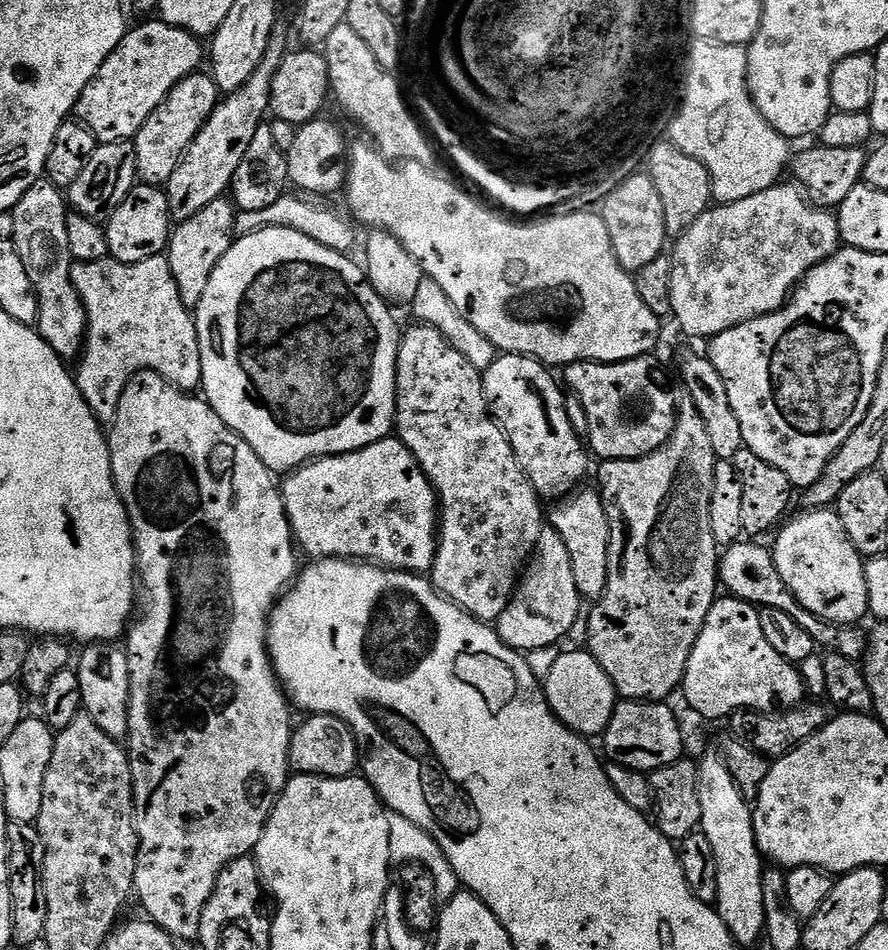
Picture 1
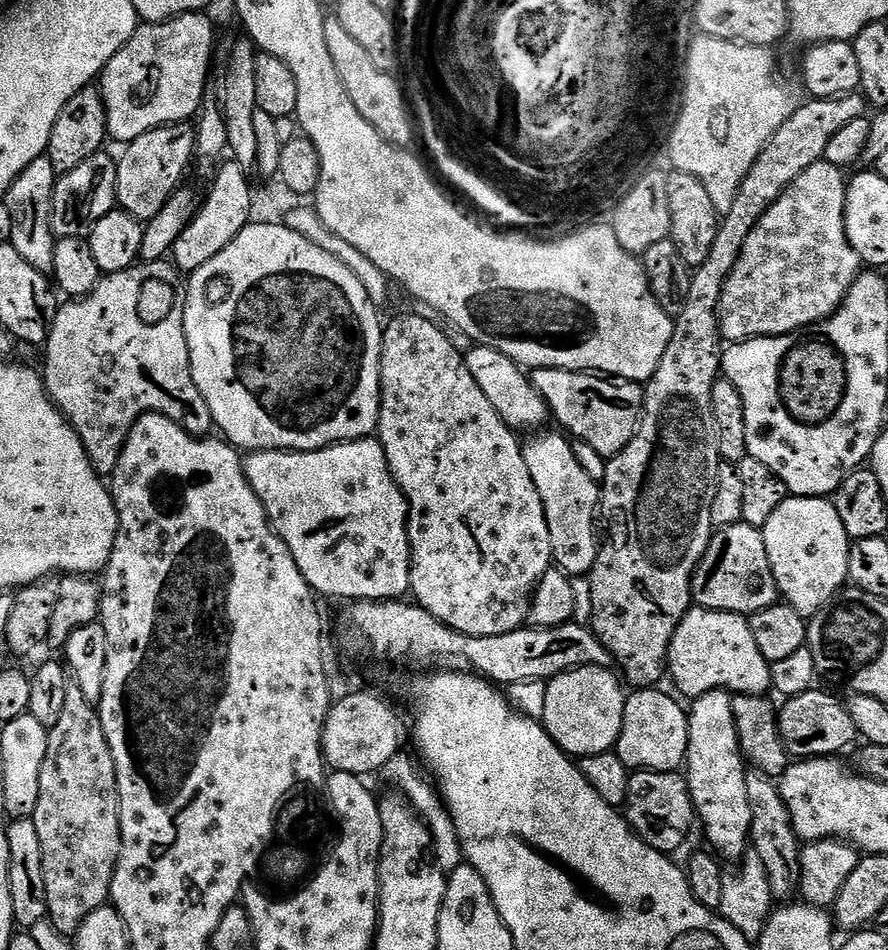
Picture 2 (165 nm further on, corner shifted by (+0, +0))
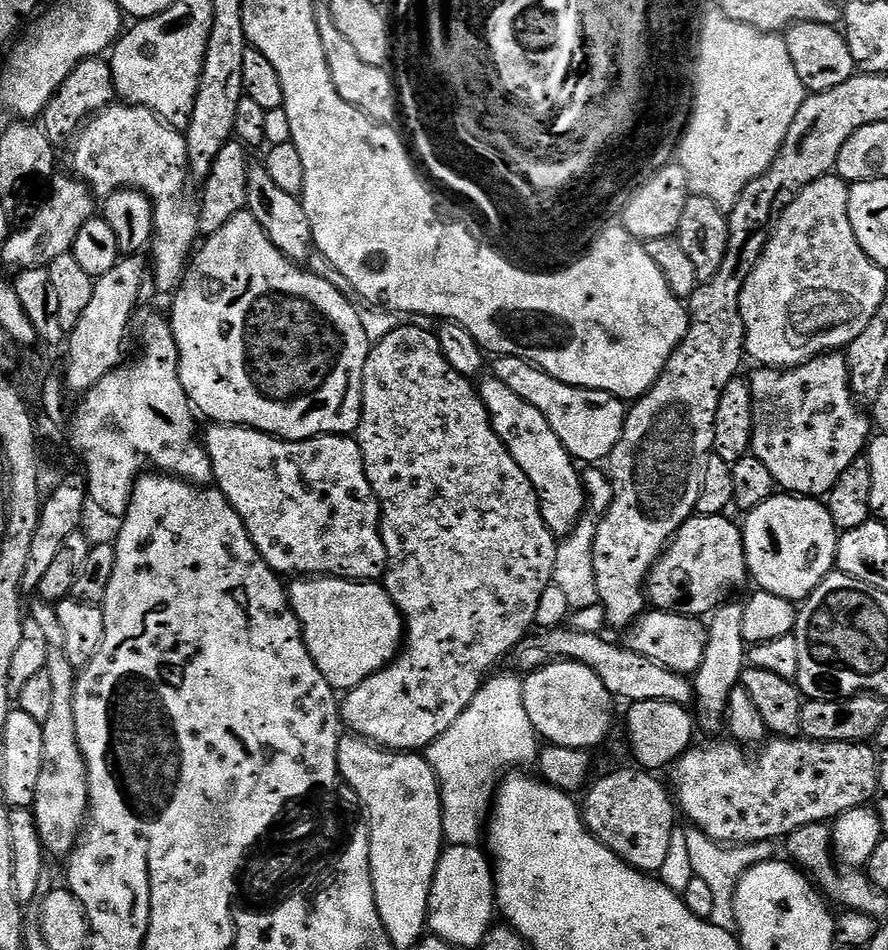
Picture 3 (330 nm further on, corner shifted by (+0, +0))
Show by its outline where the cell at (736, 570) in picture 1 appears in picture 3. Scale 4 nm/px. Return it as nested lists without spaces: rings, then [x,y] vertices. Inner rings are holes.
[[[697,514],[674,534],[648,575],[646,600],[653,609],[704,618],[725,603],[731,592],[749,583],[744,534],[741,525],[728,518]]]

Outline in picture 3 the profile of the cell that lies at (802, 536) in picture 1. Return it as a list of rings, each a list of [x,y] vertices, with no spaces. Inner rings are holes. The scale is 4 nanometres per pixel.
[[[777,494],[771,496],[762,506],[747,513],[742,520],[744,549],[748,562],[748,574],[755,587],[762,592],[778,594],[793,602],[803,602],[836,568],[836,551],[840,541],[840,532],[834,518],[830,518],[827,503],[816,498],[797,496],[795,494]]]

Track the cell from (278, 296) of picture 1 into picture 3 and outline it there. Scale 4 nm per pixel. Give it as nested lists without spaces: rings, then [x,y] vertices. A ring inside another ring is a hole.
[[[247,210],[230,218],[222,230],[207,237],[195,249],[184,270],[184,279],[171,297],[170,323],[178,346],[180,381],[193,409],[201,417],[209,416],[207,419],[217,424],[239,424],[241,428],[253,428],[278,436],[281,440],[309,440],[315,436],[346,436],[355,433],[362,414],[362,374],[366,370],[370,342],[366,338],[366,330],[362,330],[362,318],[358,318],[358,310],[348,301],[345,289],[335,288],[334,285],[332,280],[318,278],[312,271],[305,270],[297,261],[287,260],[274,246],[274,242],[266,238],[262,226],[258,226],[256,219]]]

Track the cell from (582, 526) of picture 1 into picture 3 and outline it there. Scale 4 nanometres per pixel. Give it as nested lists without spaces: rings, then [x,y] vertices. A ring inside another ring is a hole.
[[[487,379],[479,381],[478,391],[488,411],[492,429],[506,450],[510,450],[510,458],[522,466],[522,474],[530,478],[536,497],[540,499],[542,518],[553,536],[563,538],[570,535],[585,515],[584,484],[576,469],[579,468],[577,461],[573,460],[566,446],[562,446],[558,434],[550,430],[550,422],[546,422],[546,418],[542,418],[542,414],[538,414],[530,402],[518,398],[518,394],[514,394],[514,390],[510,390],[510,386],[501,380]]]

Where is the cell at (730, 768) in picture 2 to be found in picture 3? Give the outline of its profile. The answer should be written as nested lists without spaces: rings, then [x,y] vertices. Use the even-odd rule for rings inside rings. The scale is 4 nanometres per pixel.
[[[725,602],[711,613],[707,621],[708,641],[706,654],[702,658],[702,666],[694,674],[694,704],[700,707],[698,720],[708,732],[721,731],[722,721],[728,710],[730,694],[740,684],[740,675],[746,667],[746,645],[742,638],[742,610],[743,603]]]

